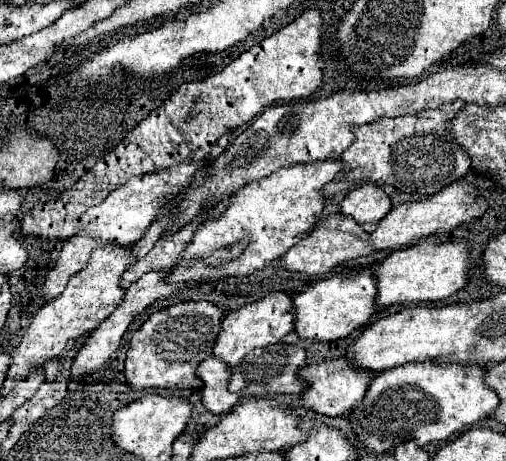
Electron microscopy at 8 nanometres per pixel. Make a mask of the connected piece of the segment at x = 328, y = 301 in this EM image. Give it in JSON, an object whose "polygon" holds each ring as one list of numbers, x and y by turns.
{"polygon":[[350,270,347,273,339,273,319,280,307,290,293,296,293,316,295,316,295,332,303,340,319,340,319,342,331,342,349,336,353,330,367,324,367,320,377,312,375,304,377,288,375,288,375,276,371,270]]}

